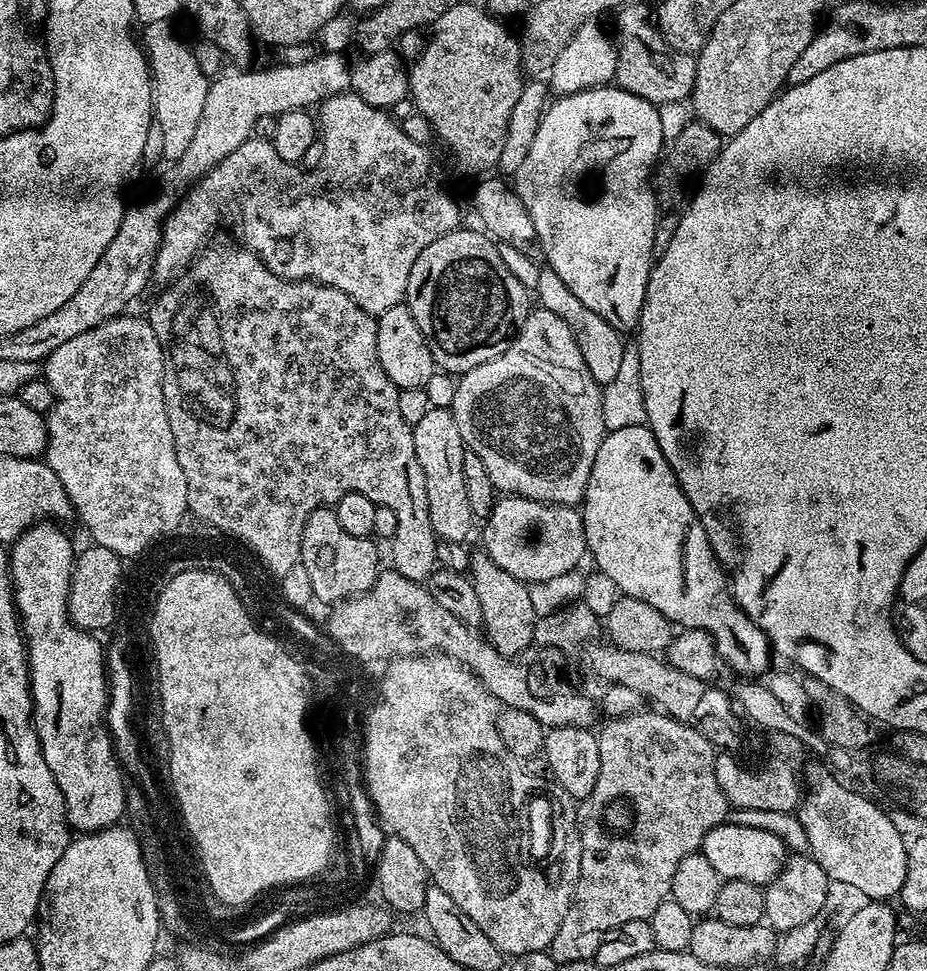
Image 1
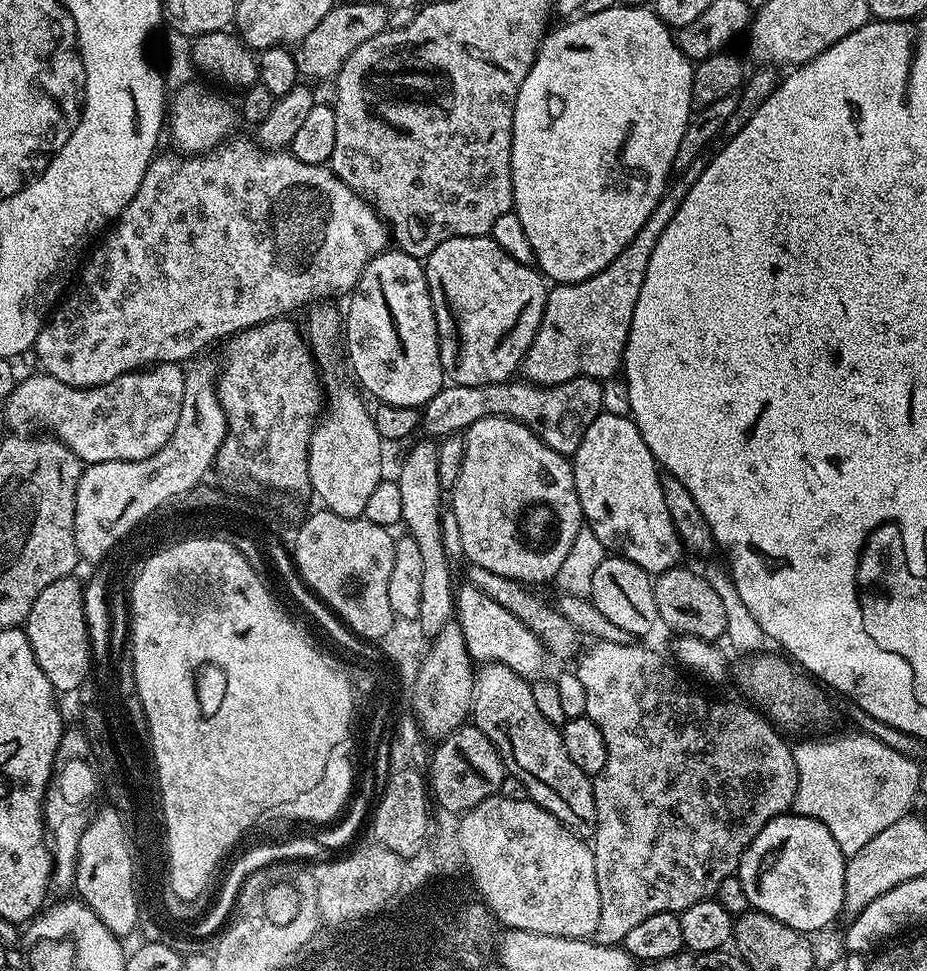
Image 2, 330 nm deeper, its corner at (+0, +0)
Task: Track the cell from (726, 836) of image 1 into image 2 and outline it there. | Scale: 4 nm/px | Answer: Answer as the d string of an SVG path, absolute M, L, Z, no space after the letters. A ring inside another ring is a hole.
M809 816L774 817L746 846L738 875L749 905L805 934L820 932L844 912L846 857L823 822Z

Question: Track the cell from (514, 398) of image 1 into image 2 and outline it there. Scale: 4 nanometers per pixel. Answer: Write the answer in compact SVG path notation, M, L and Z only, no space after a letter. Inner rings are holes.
M692 164L685 172L679 173L676 179L680 180L673 179L669 183L640 233L614 262L610 262L610 266L580 284L549 287L538 334L524 356L522 376L525 381L536 385L556 385L586 376L604 382L607 376L621 371L630 322L634 318L634 306L638 306L638 290L642 290L642 278L646 278L646 266L650 266L650 254L654 254L654 246L658 246L662 230L670 226L670 218L678 214L682 198L686 198L690 186L694 186L699 177L699 170Z

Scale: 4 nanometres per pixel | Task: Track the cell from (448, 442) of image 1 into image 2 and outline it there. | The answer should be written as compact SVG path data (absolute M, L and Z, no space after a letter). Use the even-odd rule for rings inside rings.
M422 438L416 448L400 464L398 483L402 490L402 524L407 535L416 537L418 551L424 559L424 585L422 586L422 603L418 606L418 618L425 634L435 634L450 622L455 613L456 602L454 588L448 585L448 564L450 557L440 542L440 495L442 489L438 482L438 444L435 439Z

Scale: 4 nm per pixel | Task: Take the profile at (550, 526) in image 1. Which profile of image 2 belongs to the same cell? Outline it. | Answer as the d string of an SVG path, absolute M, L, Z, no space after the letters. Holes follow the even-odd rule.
M488 416L462 432L464 453L458 482L451 488L450 510L458 518L460 551L469 565L477 564L502 577L523 584L555 579L585 523L576 493L572 462L543 443L536 432L508 416Z

